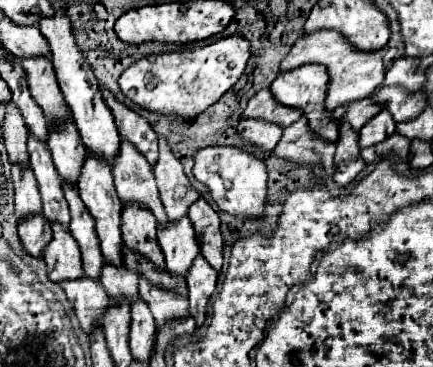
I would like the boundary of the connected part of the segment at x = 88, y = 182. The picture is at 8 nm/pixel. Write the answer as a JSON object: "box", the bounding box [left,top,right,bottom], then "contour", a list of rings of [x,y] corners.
{"box":[78,155,122,265],"contour":[[[86,155],[86,163],[82,167],[82,179],[78,179],[78,189],[80,189],[80,197],[82,197],[84,205],[96,219],[96,233],[100,237],[100,247],[102,247],[104,259],[112,265],[122,265],[122,253],[120,253],[120,247],[122,247],[122,233],[120,233],[122,201],[118,199],[118,195],[114,191],[110,167],[106,167],[106,163],[102,163],[100,159],[94,159],[94,155]]]}

